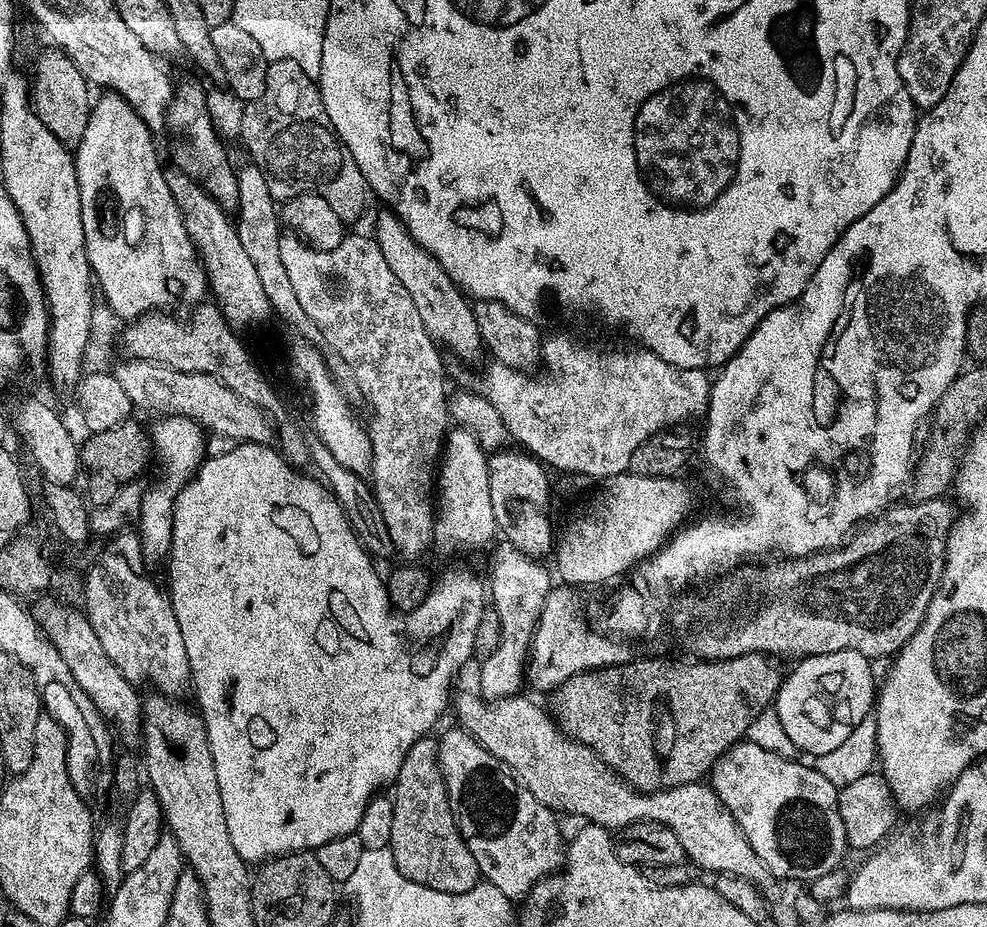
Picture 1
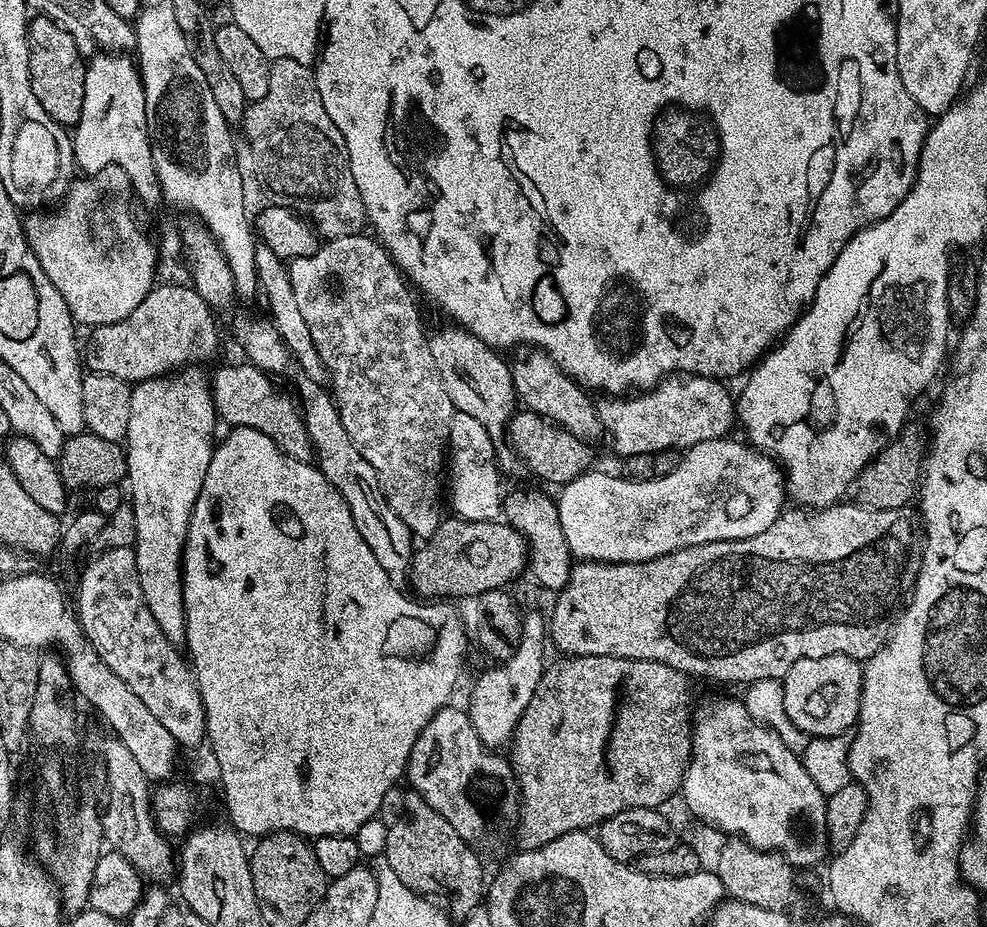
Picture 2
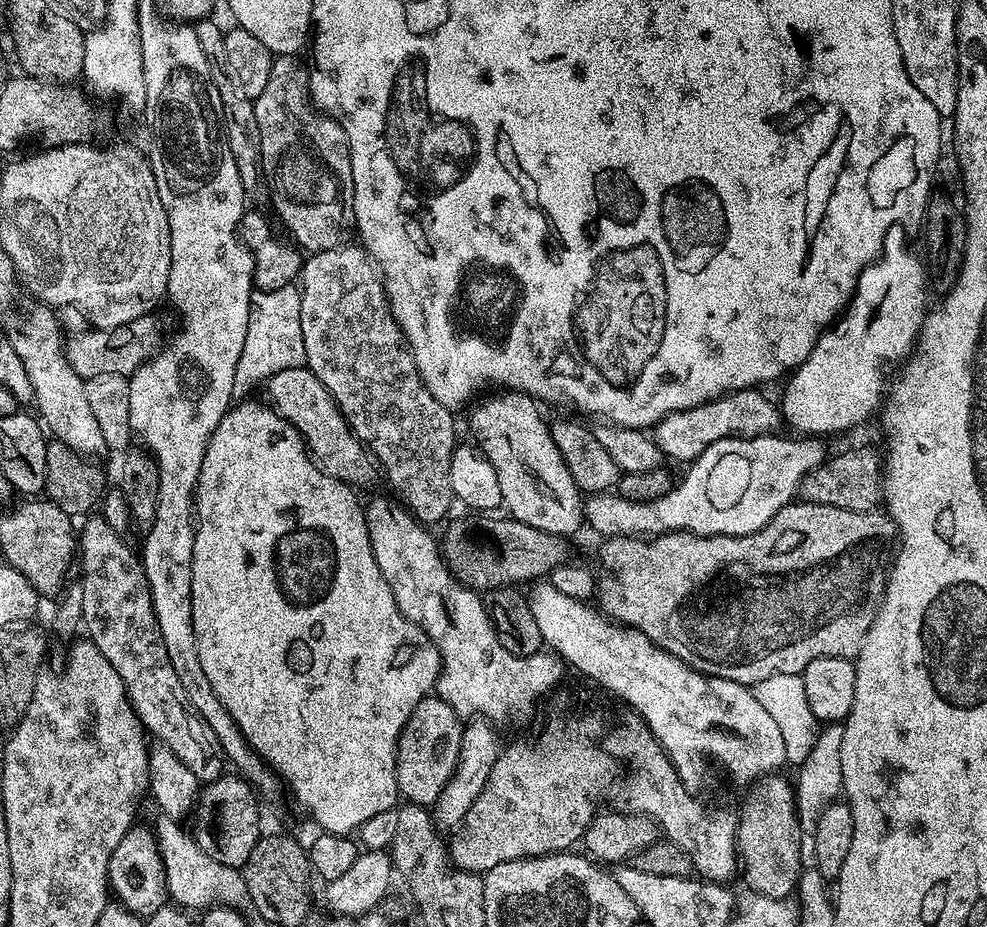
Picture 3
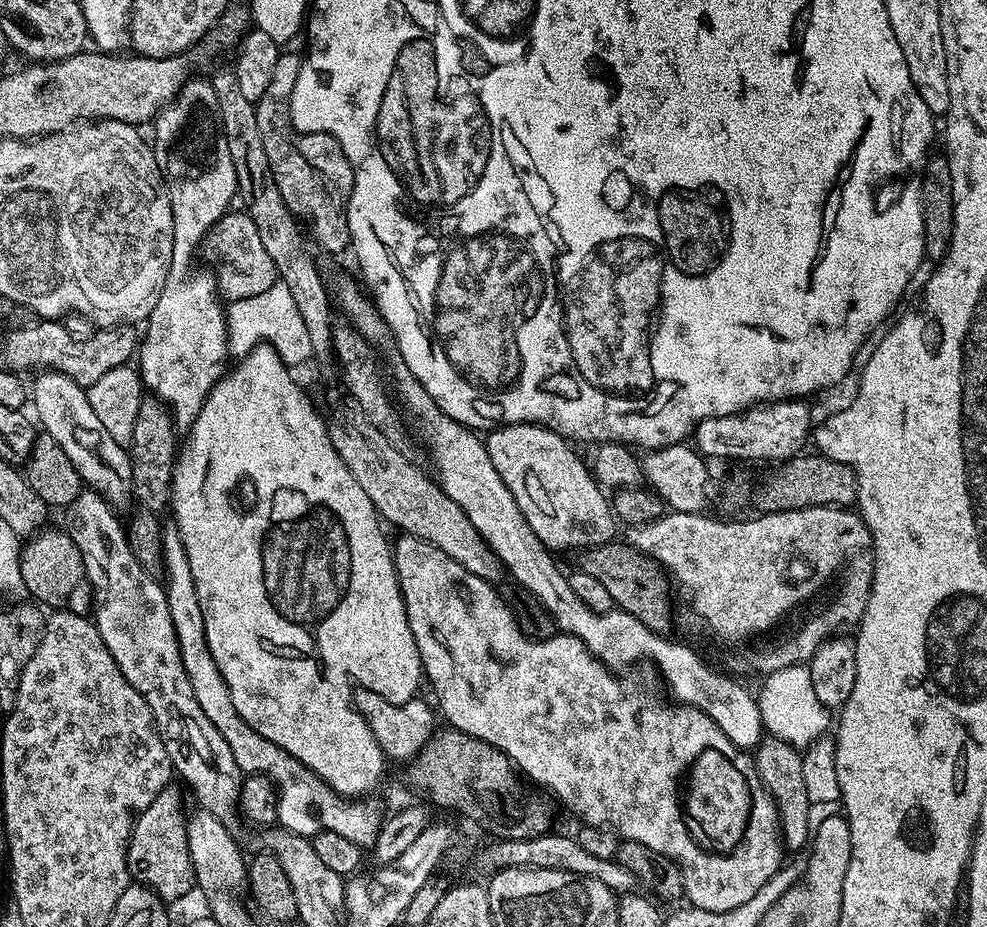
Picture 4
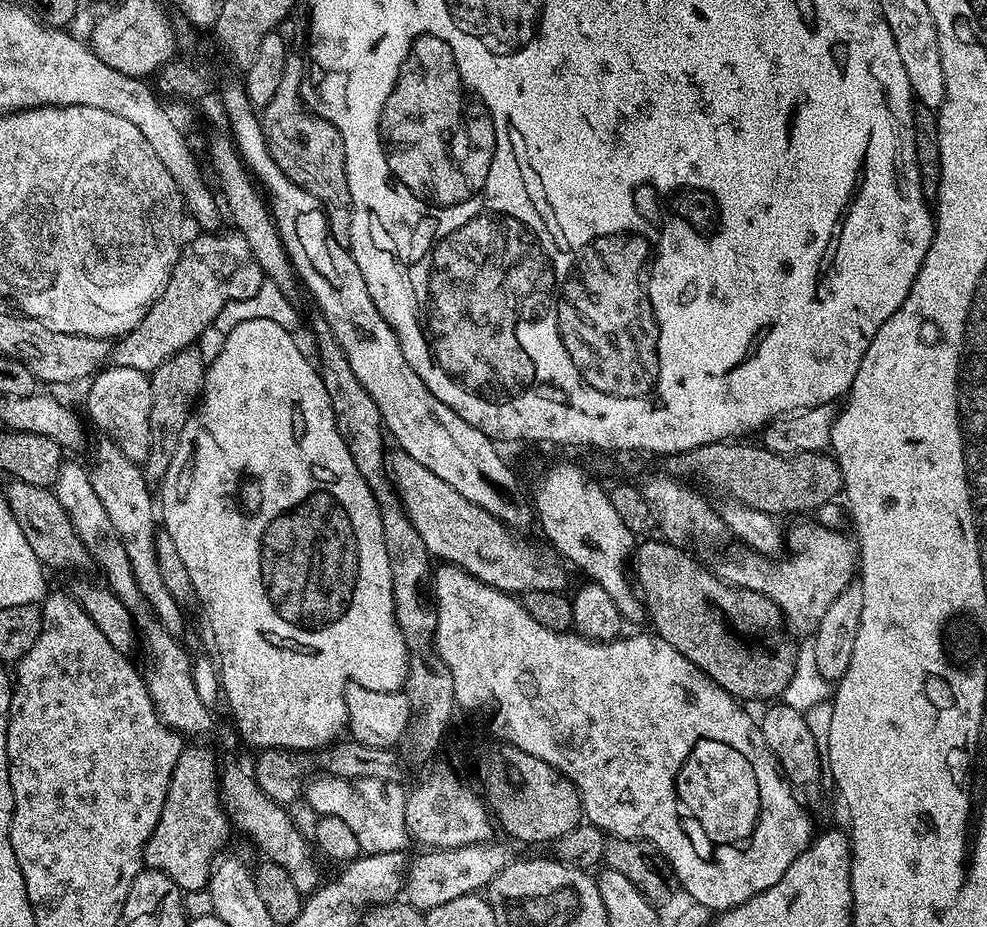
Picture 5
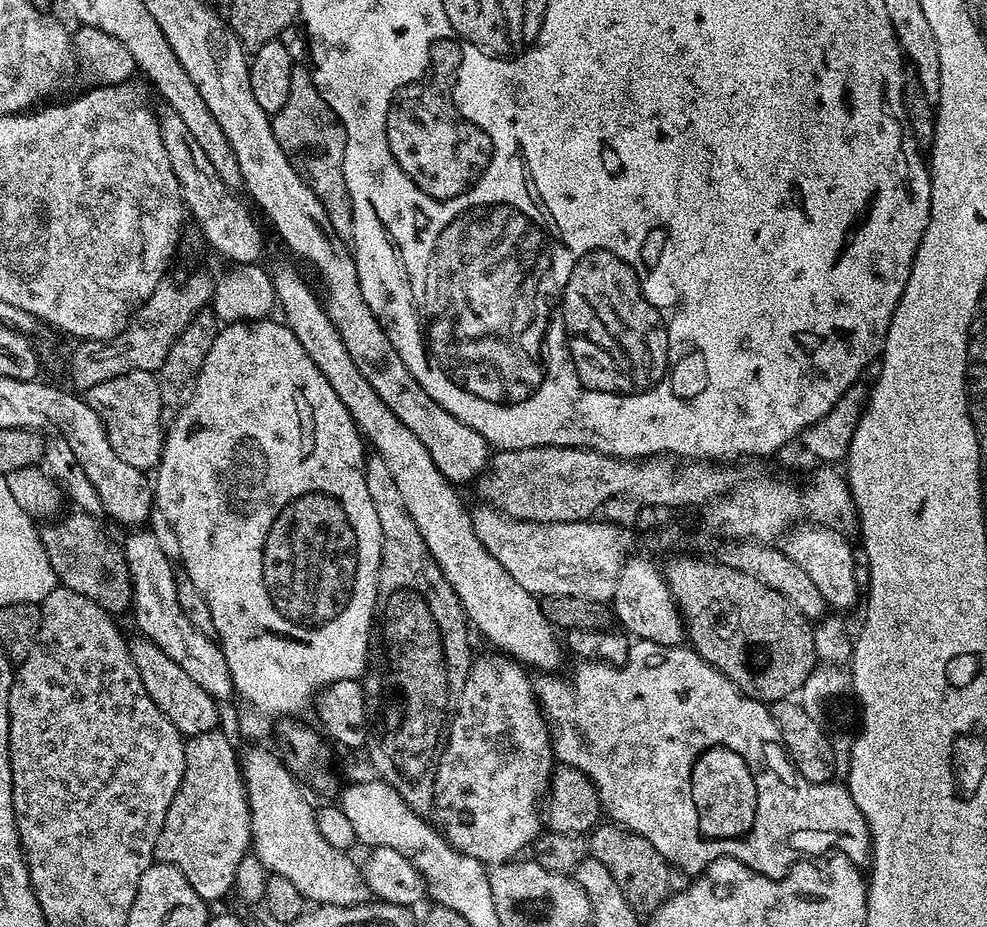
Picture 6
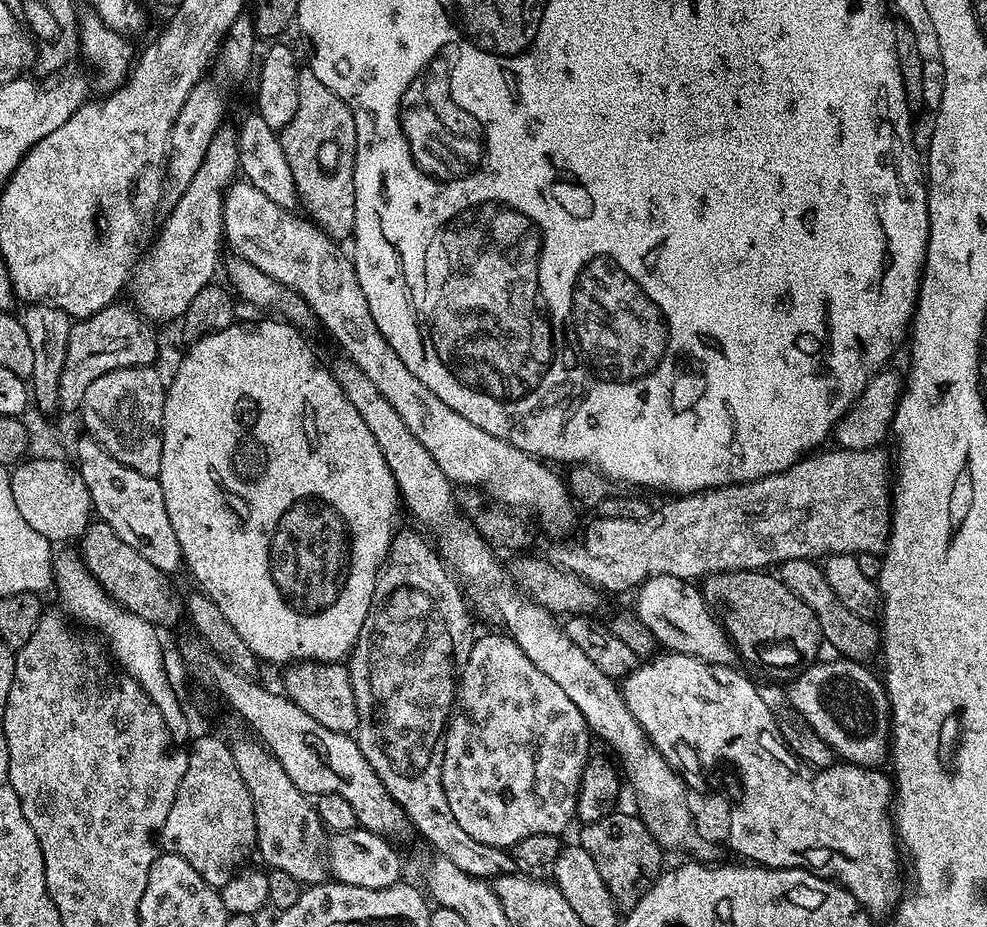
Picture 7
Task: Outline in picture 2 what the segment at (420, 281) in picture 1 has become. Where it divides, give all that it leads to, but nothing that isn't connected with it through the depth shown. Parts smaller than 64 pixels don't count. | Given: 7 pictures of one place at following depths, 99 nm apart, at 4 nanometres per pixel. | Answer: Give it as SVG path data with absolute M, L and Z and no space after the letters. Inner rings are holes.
M459 326L448 327L452 328L440 328L436 333L433 331L429 335L428 345L430 354L434 354L442 386L446 394L450 394L453 409L478 418L478 422L486 426L486 434L490 434L492 440L503 441L508 423L518 408L518 397L509 361L504 361L499 351L470 334L468 329Z

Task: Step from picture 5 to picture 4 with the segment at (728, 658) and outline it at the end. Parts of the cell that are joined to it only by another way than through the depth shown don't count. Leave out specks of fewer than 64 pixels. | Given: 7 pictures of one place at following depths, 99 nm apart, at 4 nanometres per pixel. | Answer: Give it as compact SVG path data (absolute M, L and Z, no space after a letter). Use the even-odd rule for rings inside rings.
M609 542L581 548L575 553L576 565L579 571L594 574L602 586L606 586L613 605L630 613L642 626L651 632L667 633L672 624L672 600L668 597L670 580L663 568L656 561L644 556L627 542Z

